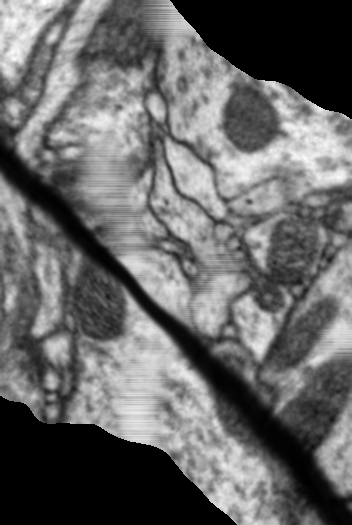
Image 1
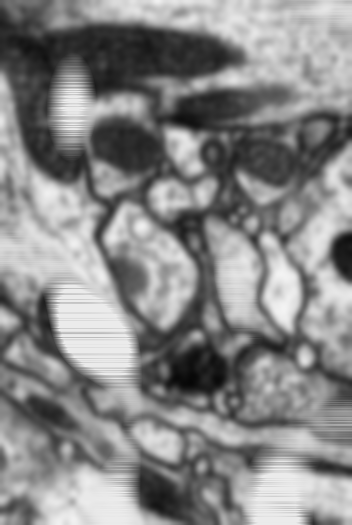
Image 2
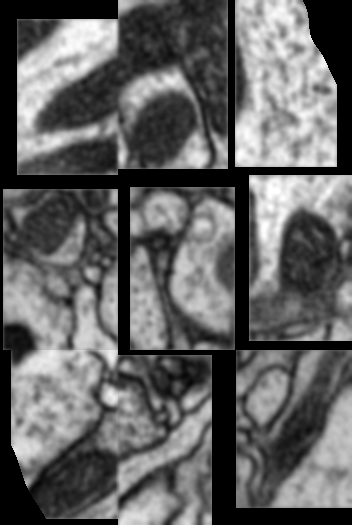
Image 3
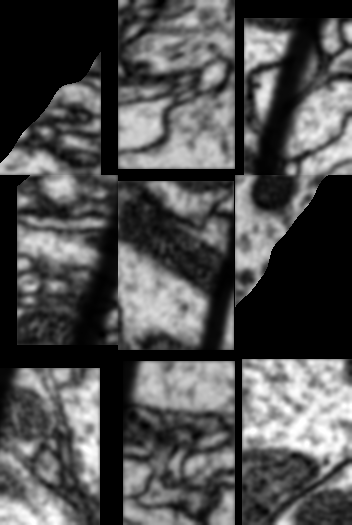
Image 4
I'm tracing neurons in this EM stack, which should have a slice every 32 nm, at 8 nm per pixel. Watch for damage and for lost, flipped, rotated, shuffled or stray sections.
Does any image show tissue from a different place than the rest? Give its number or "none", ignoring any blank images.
none

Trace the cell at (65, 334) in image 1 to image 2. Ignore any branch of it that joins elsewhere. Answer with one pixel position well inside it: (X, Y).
(0, 313)

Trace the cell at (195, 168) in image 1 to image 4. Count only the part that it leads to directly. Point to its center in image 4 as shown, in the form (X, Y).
(134, 127)

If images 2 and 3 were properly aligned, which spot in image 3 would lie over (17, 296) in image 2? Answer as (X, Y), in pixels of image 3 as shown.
(347, 214)

